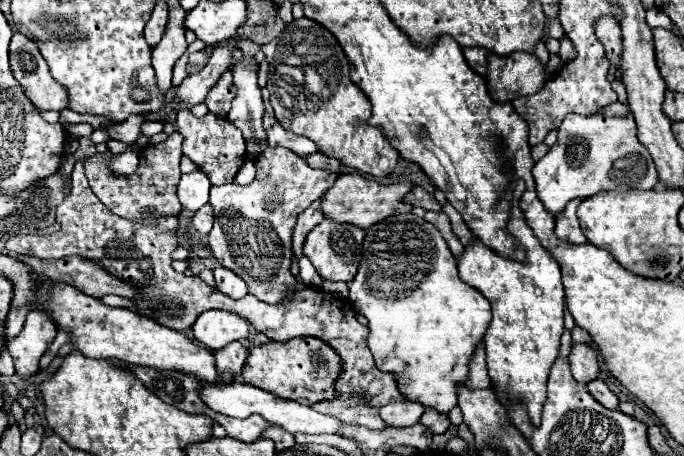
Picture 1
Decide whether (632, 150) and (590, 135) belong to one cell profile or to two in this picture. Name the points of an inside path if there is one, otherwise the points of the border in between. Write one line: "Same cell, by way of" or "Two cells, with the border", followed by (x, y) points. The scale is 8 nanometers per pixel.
Same cell, by way of (622, 151)

